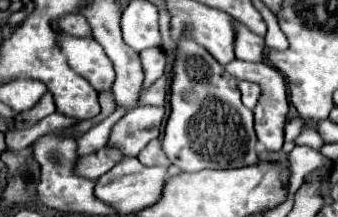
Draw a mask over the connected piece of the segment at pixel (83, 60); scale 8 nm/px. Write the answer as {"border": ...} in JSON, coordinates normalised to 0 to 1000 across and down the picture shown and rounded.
{"border":[[[172,147],[172,212],[207,313],[249,350],[284,406],[284,424],[331,415],[337,304],[308,249],[308,221],[272,166],[219,175]]]}

